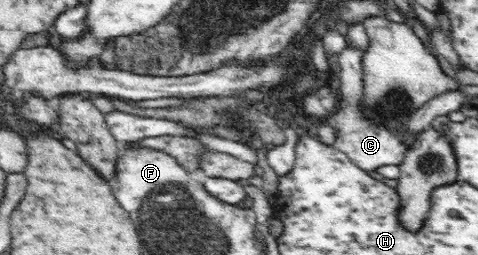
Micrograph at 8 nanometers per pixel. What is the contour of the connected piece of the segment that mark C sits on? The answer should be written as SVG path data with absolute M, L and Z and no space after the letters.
M347 46L339 53L340 71L338 78L340 80L339 89L342 92L341 108L335 114L330 115L326 121L336 130L333 145L344 152L352 160L352 163L356 164L360 169L376 171L379 167L385 165L398 166L401 164L404 161L408 147L403 144L397 131L392 131L383 125L374 125L362 113L362 58L364 54L364 49L354 48L354 46Z

